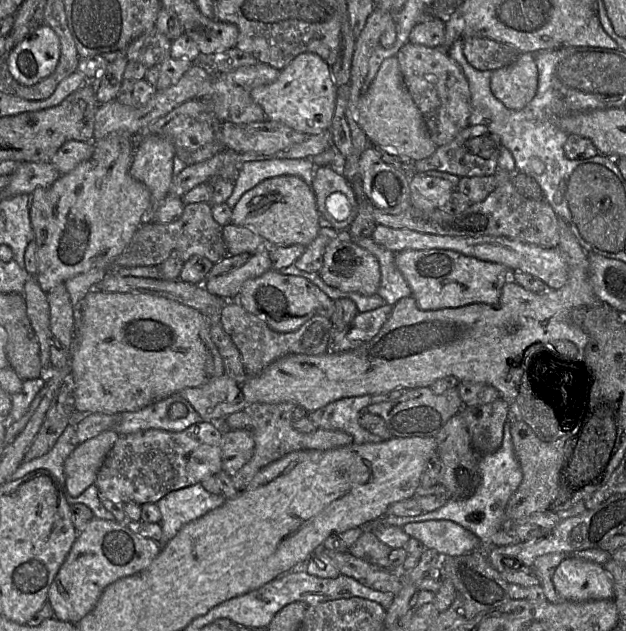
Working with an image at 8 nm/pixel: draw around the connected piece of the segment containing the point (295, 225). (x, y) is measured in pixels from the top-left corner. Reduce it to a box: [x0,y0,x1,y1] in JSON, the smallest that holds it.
[231,176,322,247]

